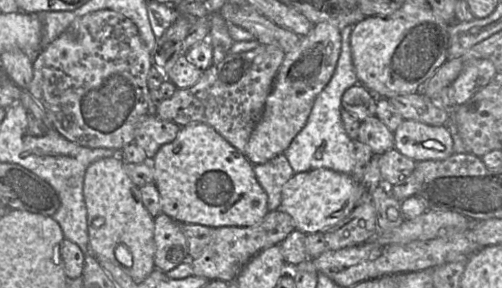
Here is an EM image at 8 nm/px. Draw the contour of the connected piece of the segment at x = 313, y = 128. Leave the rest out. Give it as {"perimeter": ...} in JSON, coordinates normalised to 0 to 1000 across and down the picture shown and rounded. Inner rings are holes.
{"perimeter":[[[693,87],[677,104],[679,177],[667,250],[647,306],[633,326],[606,444],[588,472],[564,538],[576,559],[588,601],[610,597],[631,583],[651,583],[685,604],[701,604],[707,576],[707,517],[679,417],[681,333],[699,299],[713,288],[701,219],[697,135],[703,90]]]}

